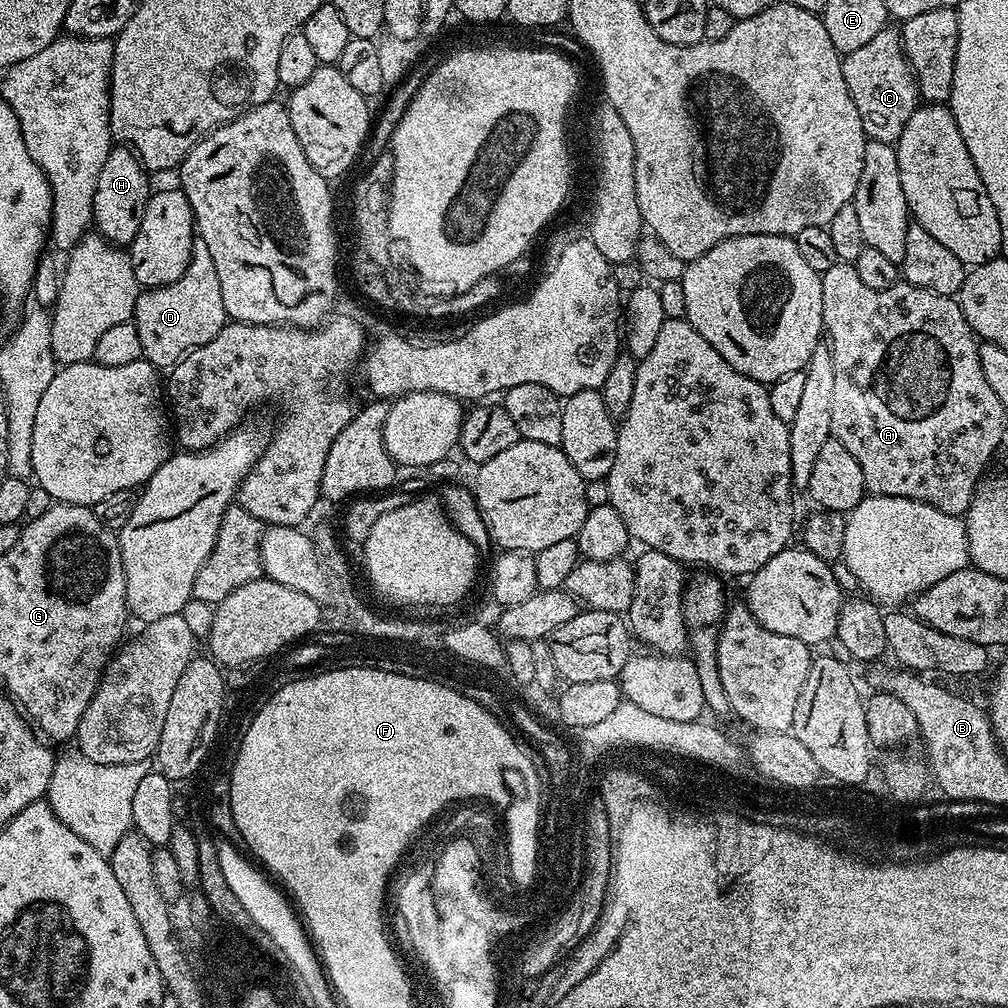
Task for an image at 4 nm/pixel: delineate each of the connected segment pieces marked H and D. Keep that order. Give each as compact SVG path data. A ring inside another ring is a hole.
M127 146L113 147L112 152L106 158L101 172L98 173L98 187L94 190L94 210L92 211L92 223L95 231L103 236L105 240L117 246L131 245L132 239L138 234L138 226L142 226L142 214L146 214L146 202L151 198L154 188L148 185L150 173L143 164L140 157L133 149Z
M197 239L193 244L192 257L182 278L160 288L141 291L132 311L131 323L138 330L143 359L158 370L171 370L182 357L210 342L210 338L224 328L226 317L222 306L222 286L218 286L218 270L214 270L214 258L210 258L206 242Z

